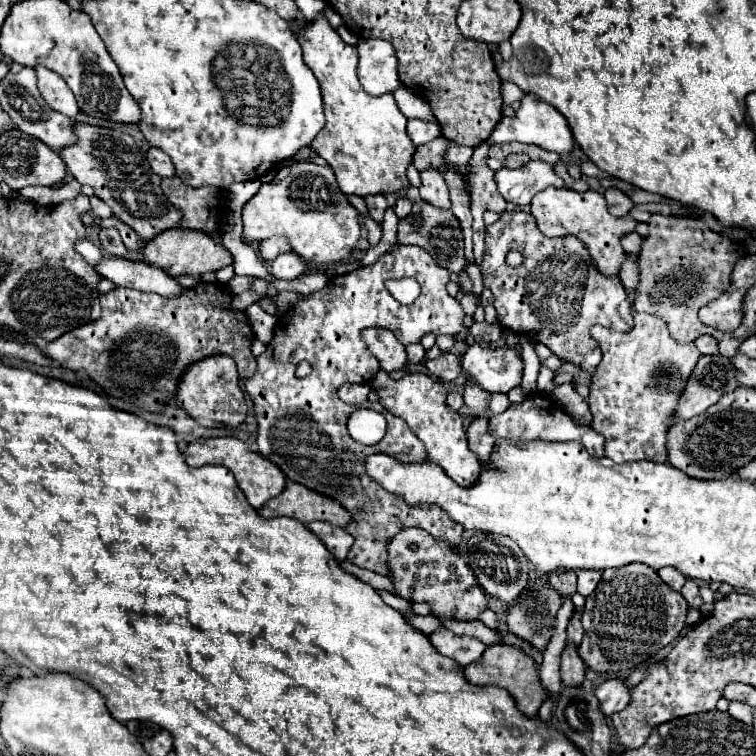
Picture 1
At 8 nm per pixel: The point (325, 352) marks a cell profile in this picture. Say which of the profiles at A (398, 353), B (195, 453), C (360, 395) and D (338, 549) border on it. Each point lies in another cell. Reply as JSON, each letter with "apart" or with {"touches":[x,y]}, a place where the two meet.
{"A":{"touches":[367,347]},"B":{"touches":[274,464]},"C":{"touches":[347,383]},"D":{"touches":[352,544]}}

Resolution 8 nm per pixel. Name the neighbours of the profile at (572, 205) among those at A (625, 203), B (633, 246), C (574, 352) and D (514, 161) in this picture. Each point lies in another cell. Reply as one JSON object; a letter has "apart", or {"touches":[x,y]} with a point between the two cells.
{"A":{"touches":[608,210]},"B":{"touches":[621,243]},"C":{"touches":[574,237]},"D":"apart"}

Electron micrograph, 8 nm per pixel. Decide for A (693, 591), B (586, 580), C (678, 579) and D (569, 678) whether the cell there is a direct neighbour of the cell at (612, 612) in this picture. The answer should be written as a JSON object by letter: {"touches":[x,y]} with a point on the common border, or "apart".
{"A":{"touches":[684,598]},"B":{"touches":[596,586]},"C":{"touches":[666,584]},"D":{"touches":[581,657]}}

